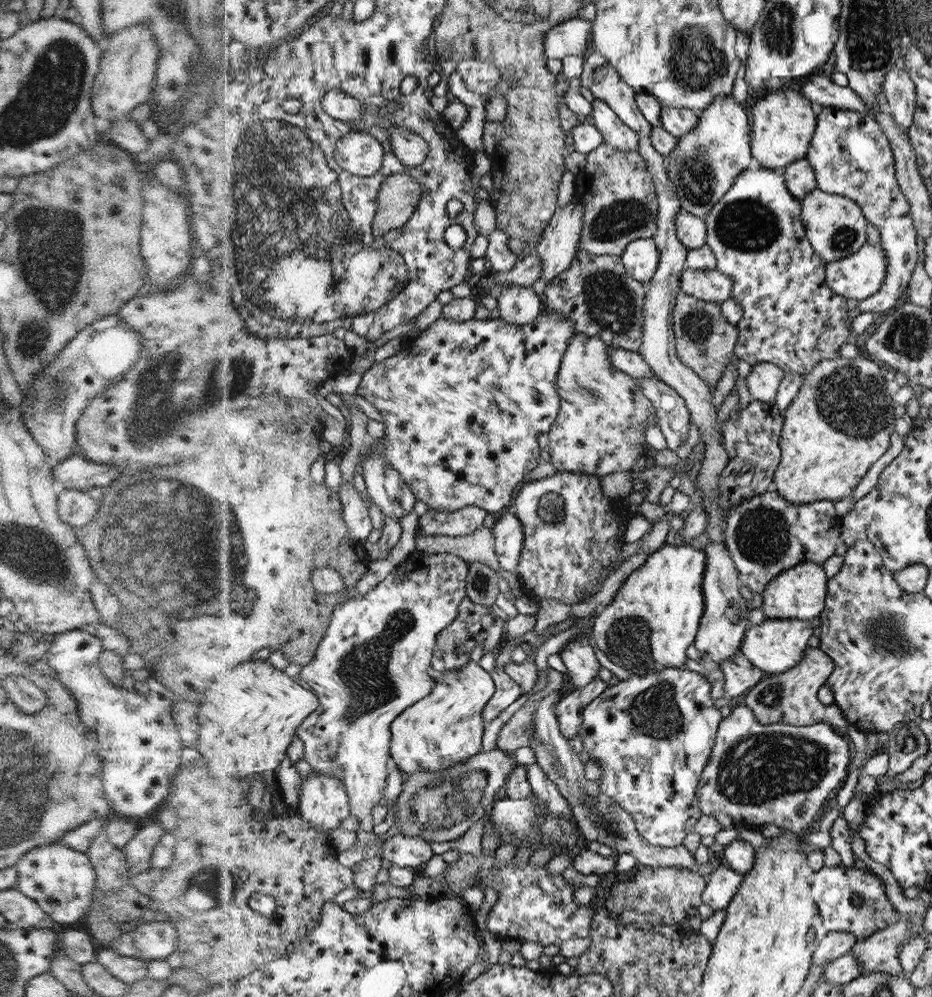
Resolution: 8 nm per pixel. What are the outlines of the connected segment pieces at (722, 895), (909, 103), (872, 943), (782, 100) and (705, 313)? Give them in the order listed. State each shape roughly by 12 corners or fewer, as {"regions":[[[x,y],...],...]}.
{"regions":[[[724,865],[709,874],[701,902],[715,911],[736,896],[743,873]],[[902,67],[884,80],[887,110],[909,132],[916,104],[914,81]],[[903,914],[858,941],[851,953],[862,972],[907,974],[900,948],[914,938]],[[794,90],[752,98],[751,147],[781,171],[814,138],[812,102]],[[682,291],[677,357],[714,393],[739,329],[721,304]]]}

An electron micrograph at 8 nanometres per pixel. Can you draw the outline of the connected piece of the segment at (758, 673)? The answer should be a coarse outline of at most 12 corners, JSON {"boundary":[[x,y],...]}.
{"boundary":[[743,656],[722,661],[726,701],[767,676]]}

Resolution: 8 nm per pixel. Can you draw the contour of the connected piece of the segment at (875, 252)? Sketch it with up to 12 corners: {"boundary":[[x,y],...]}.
{"boundary":[[866,244],[827,264],[828,285],[846,299],[871,297],[888,256]]}

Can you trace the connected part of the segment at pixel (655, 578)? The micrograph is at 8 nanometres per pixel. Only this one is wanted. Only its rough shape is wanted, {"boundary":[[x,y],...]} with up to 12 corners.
{"boundary":[[666,543],[597,614],[614,664],[682,667],[704,612],[706,555]]}

